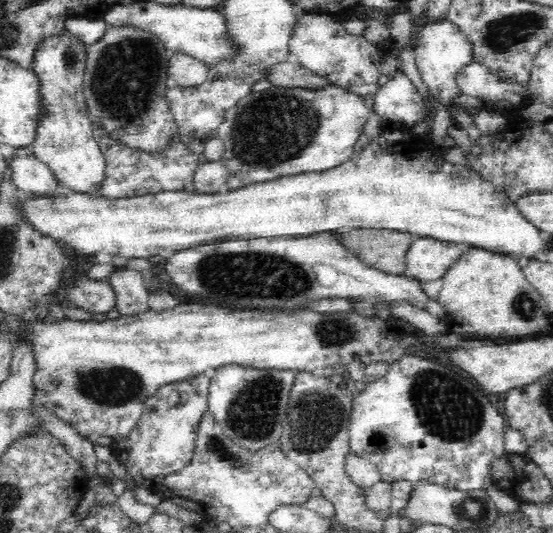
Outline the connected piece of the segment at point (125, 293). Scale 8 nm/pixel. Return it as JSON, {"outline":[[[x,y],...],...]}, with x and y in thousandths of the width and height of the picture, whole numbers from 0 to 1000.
{"outline":[[[212,507],[197,520],[197,529],[210,553],[208,574],[219,591],[230,591],[237,583],[262,583],[269,578],[266,557],[273,546],[271,540],[262,538],[251,510]]]}

